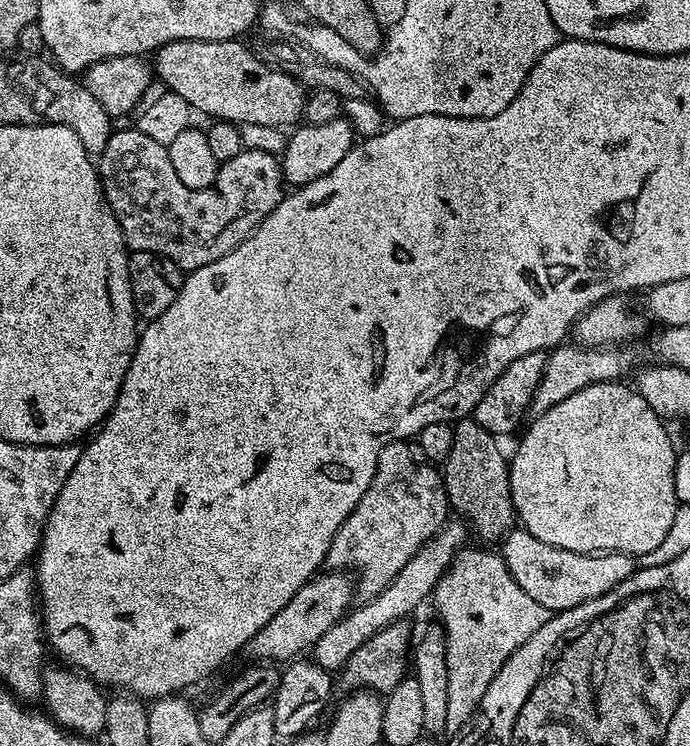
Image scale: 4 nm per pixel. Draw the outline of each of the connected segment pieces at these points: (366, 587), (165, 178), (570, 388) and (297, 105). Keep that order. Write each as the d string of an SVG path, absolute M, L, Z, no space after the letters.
M407 443L388 444L378 454L374 478L370 478L366 494L358 498L358 506L338 526L338 534L330 542L327 567L347 570L354 576L356 572L355 599L360 602L373 599L394 582L399 571L449 516L443 475L431 463L414 462Z
M135 126L113 131L106 150L98 158L100 184L104 187L104 197L118 218L118 226L124 235L124 243L132 252L153 252L155 256L165 256L187 274L230 254L264 219L271 214L282 199L282 164L279 159L262 150L245 148L234 158L223 161L210 188L190 190L178 182L174 166L170 166L168 149L147 134L142 134Z
M565 342L547 353L548 361L542 370L542 378L538 382L538 390L534 390L532 407L533 417L541 416L550 406L556 406L562 402L562 398L568 398L578 390L582 390L591 384L601 384L607 380L619 381L620 376L632 364L632 356L623 352L620 346L605 346L603 348L585 348L576 342Z
M175 40L166 43L154 54L154 72L157 79L165 83L171 92L178 94L193 111L208 115L208 118L230 121L237 125L257 123L260 126L286 128L295 125L303 117L306 94L303 87L292 76L269 66L240 40Z

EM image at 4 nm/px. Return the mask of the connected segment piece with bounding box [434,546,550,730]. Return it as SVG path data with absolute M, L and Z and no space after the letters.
M465 546L452 560L434 591L436 612L441 616L447 636L446 666L449 668L449 701L446 724L460 730L472 719L482 702L482 694L490 686L494 674L530 638L530 634L546 626L550 613L546 606L534 602L514 580L499 555L487 552L487 547Z

